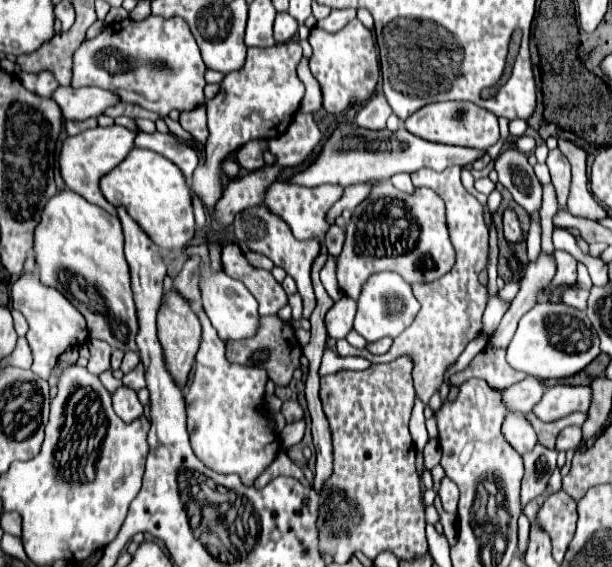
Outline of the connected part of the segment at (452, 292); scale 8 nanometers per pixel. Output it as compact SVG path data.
M459 166L445 168L443 172L433 172L429 168L417 170L411 174L415 188L427 186L435 190L447 206L447 226L451 234L453 248L457 252L457 262L449 274L435 280L433 284L415 284L413 294L421 302L421 310L415 316L413 324L401 332L387 354L375 356L369 350L357 350L349 346L347 340L337 340L339 356L363 356L371 362L391 362L397 356L413 356L413 380L417 396L427 404L427 400L439 390L443 382L445 368L453 364L465 346L481 332L481 314L487 304L487 288L479 284L477 276L487 266L489 252L489 232L483 222L483 208L461 184Z

